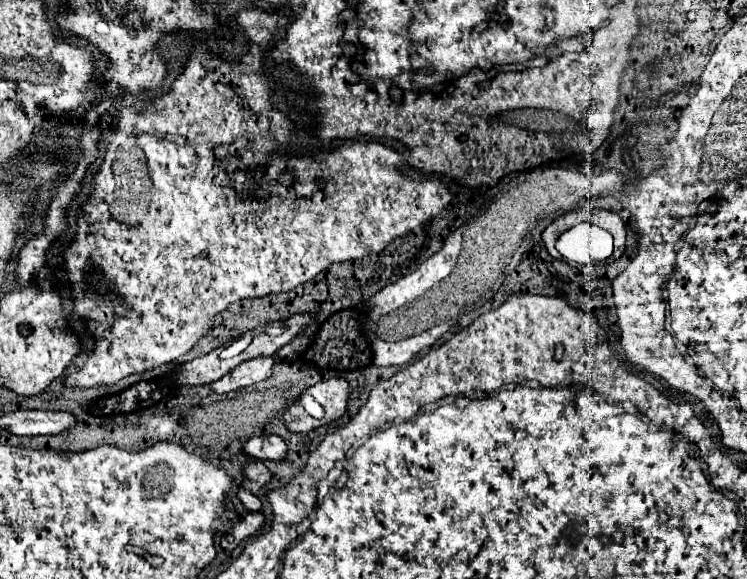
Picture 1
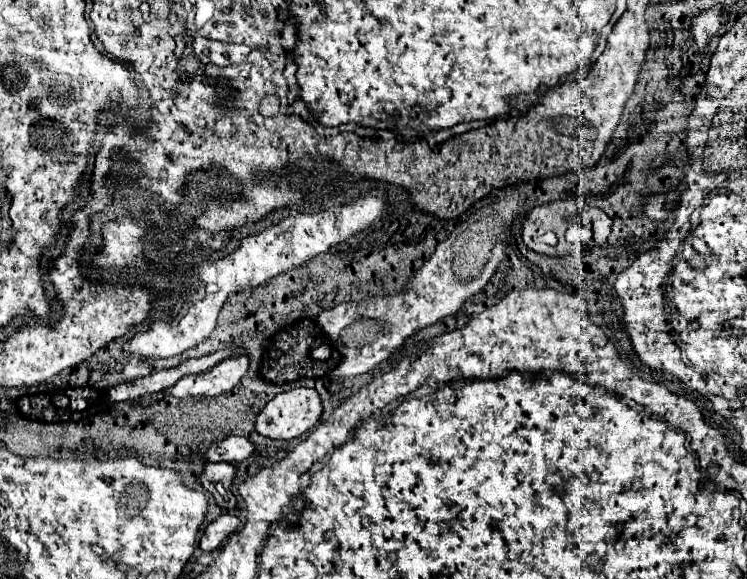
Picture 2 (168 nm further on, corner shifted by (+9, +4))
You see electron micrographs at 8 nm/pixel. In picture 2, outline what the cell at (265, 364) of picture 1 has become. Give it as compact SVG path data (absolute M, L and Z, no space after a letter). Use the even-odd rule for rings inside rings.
M231 357L225 359L223 363L217 363L215 367L199 373L199 375L189 375L183 377L179 383L175 383L175 387L167 389L167 395L173 397L215 397L215 395L223 395L227 391L231 391L239 379L247 373L249 369L249 359L247 357Z

